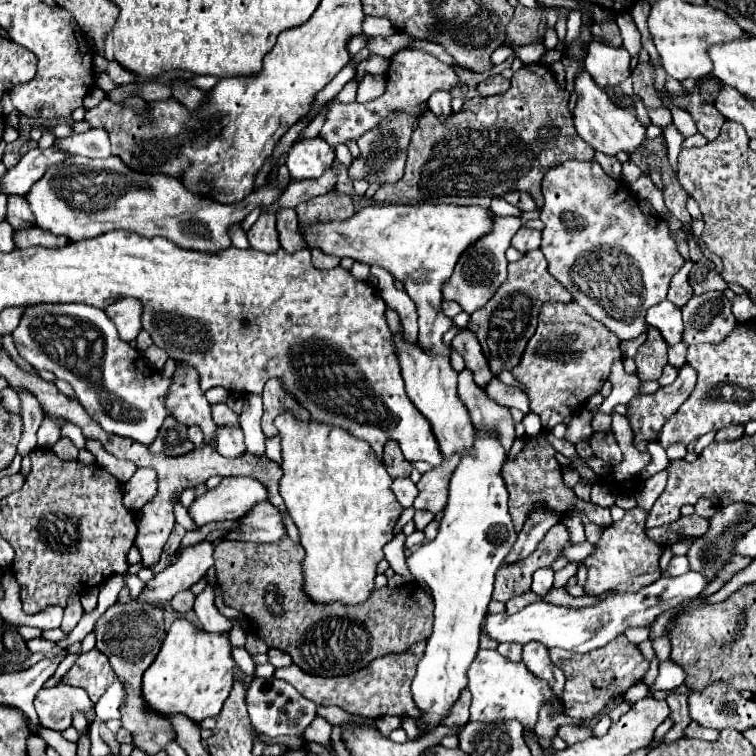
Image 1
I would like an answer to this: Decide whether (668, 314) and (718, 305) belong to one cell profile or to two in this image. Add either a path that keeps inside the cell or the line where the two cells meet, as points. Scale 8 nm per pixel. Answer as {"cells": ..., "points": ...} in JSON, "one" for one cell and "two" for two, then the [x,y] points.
{"cells":"two","points":[[681,308],[682,320],[684,323],[683,340]]}

